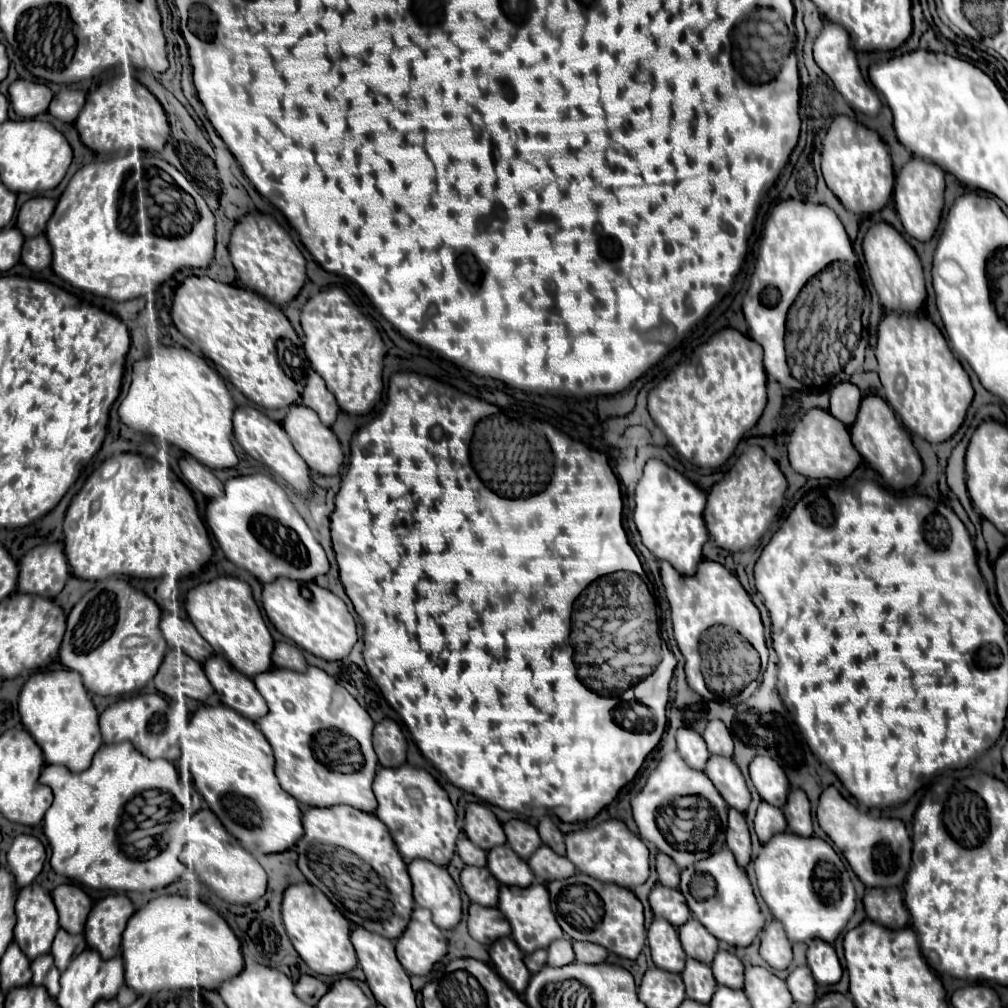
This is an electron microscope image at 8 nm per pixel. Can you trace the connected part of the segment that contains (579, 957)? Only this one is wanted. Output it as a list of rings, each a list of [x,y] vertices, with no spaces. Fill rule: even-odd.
[[[572,940],[572,946],[574,946],[574,952],[576,952],[576,962],[582,962],[582,964],[602,964],[608,956],[608,952],[598,944],[574,942]]]

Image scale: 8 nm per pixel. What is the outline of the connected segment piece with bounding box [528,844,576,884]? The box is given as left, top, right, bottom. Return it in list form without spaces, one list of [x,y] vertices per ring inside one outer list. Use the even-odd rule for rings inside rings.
[[[544,844],[534,852],[534,856],[528,860],[528,864],[534,870],[536,878],[546,884],[552,880],[570,878],[576,874],[574,864],[570,864],[570,860],[566,860],[566,856],[558,856],[552,848],[548,848]]]

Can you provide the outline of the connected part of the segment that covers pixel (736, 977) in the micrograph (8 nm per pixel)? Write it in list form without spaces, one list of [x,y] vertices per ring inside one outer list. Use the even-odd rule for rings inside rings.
[[[718,950],[712,962],[712,972],[718,984],[734,988],[734,990],[742,990],[744,988],[744,966],[738,960],[736,954],[732,954],[730,950]]]

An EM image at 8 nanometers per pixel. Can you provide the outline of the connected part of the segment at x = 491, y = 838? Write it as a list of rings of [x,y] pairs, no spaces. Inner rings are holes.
[[[468,804],[466,816],[464,816],[464,824],[466,824],[466,836],[478,848],[482,848],[486,852],[496,848],[496,846],[506,844],[506,836],[504,836],[502,824],[492,814],[492,810],[486,808],[484,804]]]

